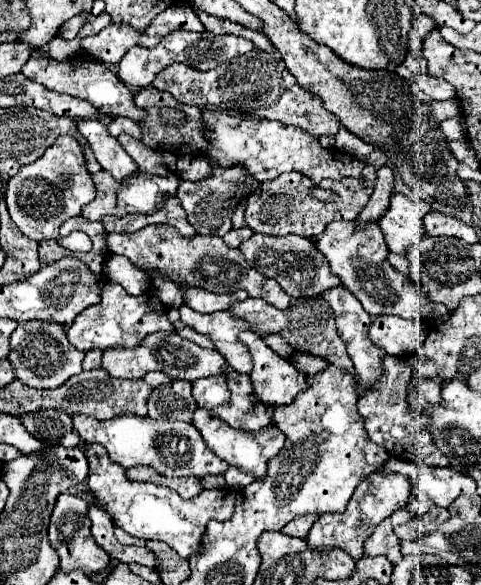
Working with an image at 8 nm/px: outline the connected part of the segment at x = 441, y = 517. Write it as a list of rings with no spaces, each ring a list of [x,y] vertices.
[[[434,504],[428,509],[428,513],[413,517],[408,523],[406,522],[404,525],[394,527],[394,533],[396,533],[400,539],[416,541],[416,539],[420,539],[422,535],[434,532],[440,524],[449,518],[450,513],[447,508],[440,508]]]

